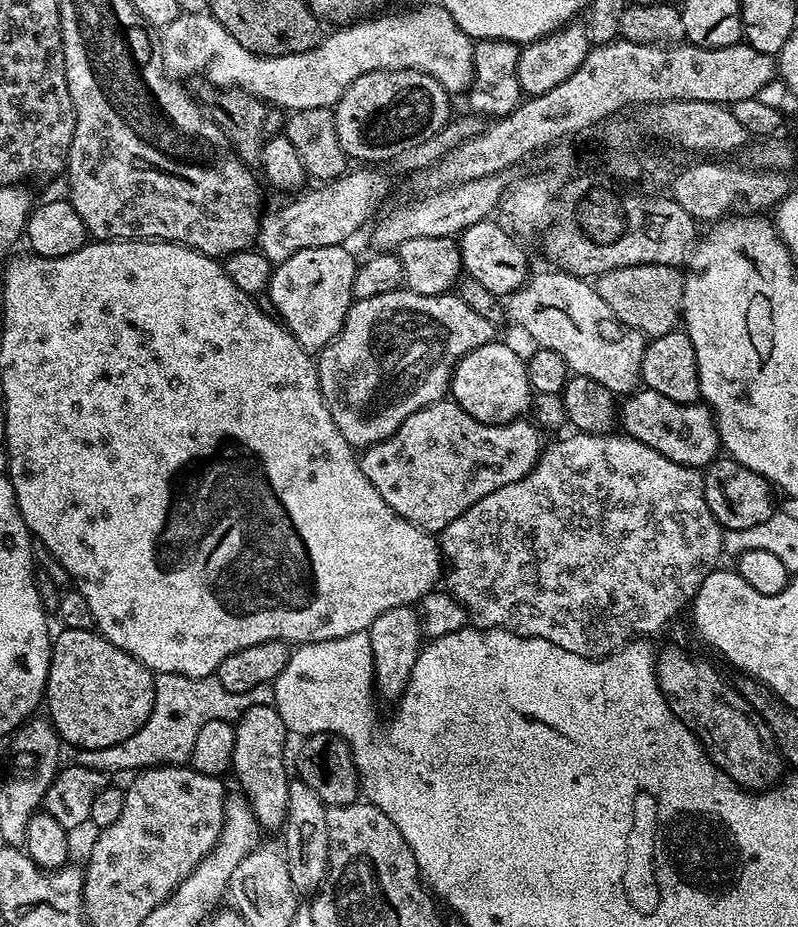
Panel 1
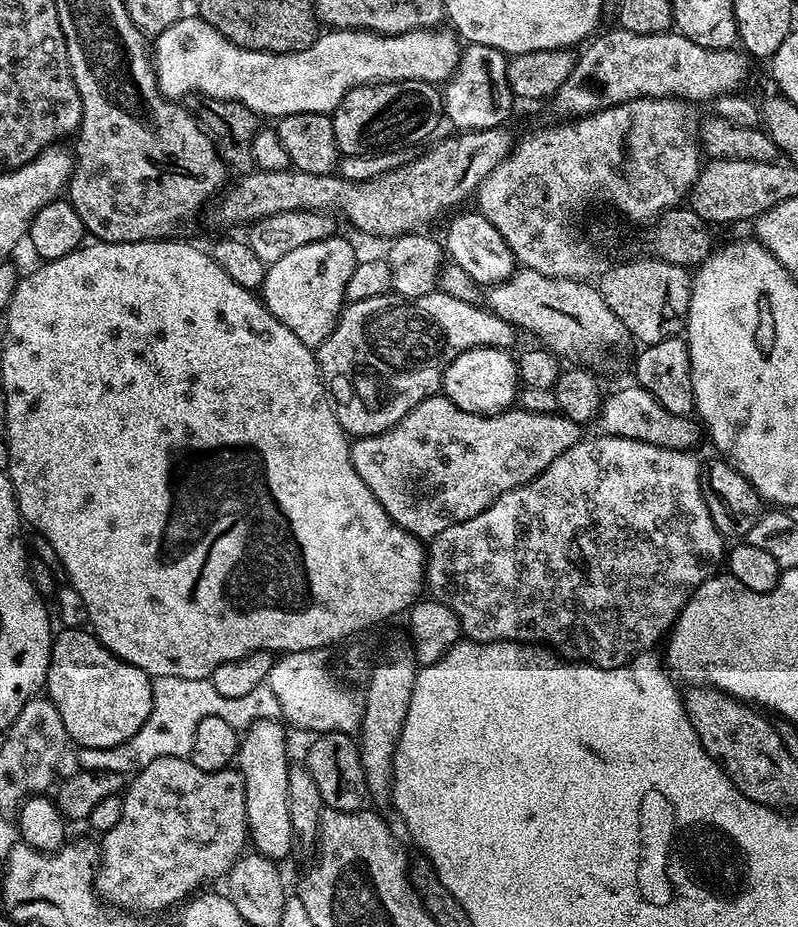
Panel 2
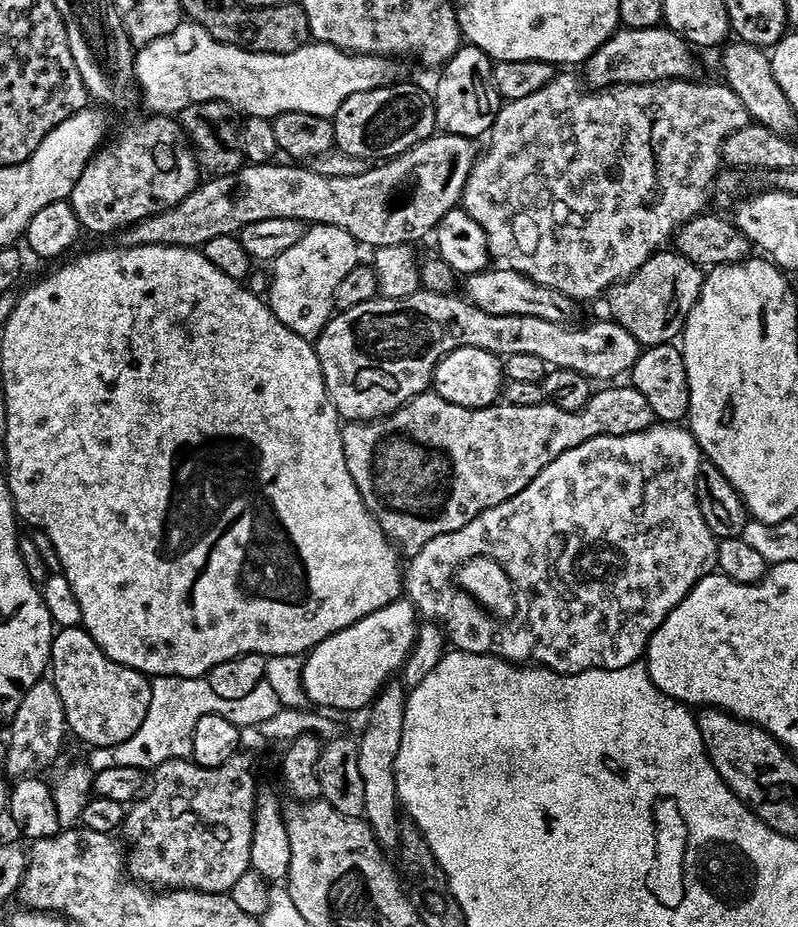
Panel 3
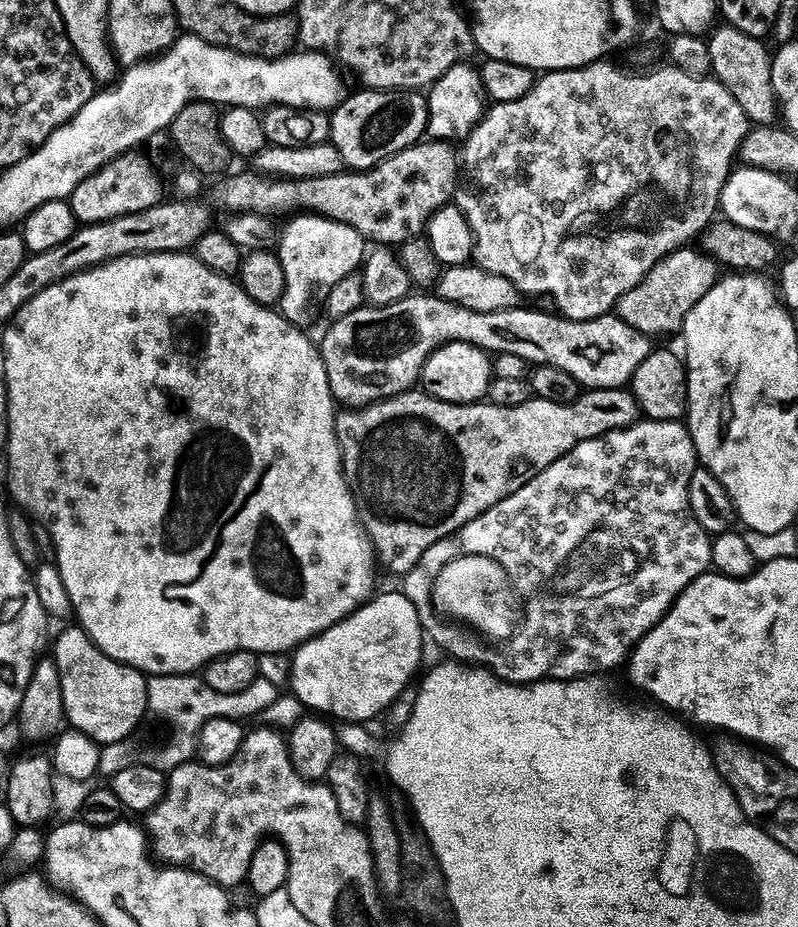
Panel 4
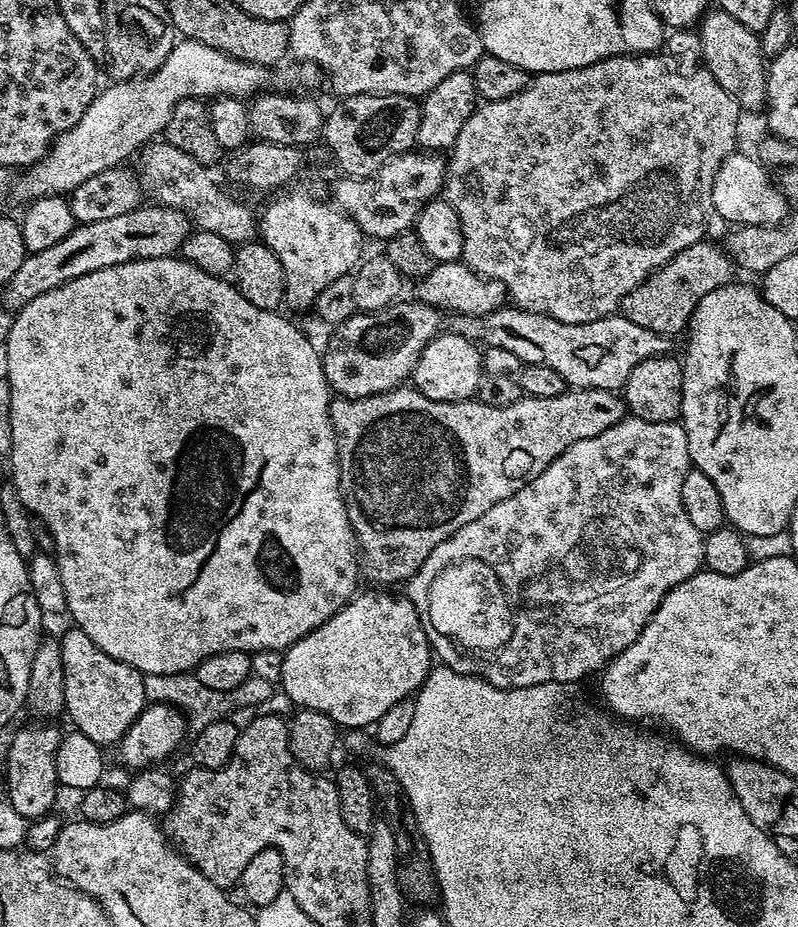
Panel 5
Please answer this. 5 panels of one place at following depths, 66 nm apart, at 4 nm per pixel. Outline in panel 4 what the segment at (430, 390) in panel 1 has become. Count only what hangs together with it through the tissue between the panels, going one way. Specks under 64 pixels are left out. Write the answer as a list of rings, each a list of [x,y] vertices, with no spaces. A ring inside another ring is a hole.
[[[409,294],[398,302],[368,304],[354,310],[354,314],[346,314],[346,318],[338,318],[327,325],[329,328],[325,330],[324,337],[318,340],[318,347],[326,366],[332,399],[337,405],[365,408],[367,404],[377,404],[379,400],[409,391],[419,381],[426,358],[430,358],[434,349],[450,342],[473,344],[489,354],[518,354],[518,358],[527,360],[532,366],[558,366],[558,370],[566,370],[566,374],[573,376],[585,389],[625,387],[631,381],[634,370],[638,370],[638,362],[642,362],[642,358],[646,358],[646,354],[650,354],[654,347],[649,337],[622,322],[622,318],[615,314],[589,320],[567,320],[555,311],[539,312],[527,306],[479,312],[466,310],[466,306],[458,306],[435,294],[416,295],[420,296]]]

